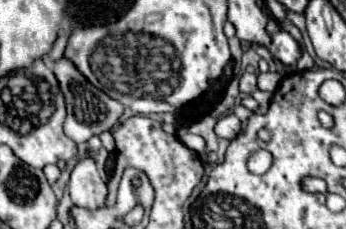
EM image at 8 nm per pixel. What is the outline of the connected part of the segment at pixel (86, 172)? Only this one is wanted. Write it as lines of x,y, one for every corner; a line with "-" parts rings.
92,136
88,140
88,144
90,144
90,154
86,158
78,160
78,164
74,166
74,170
70,174
68,192
76,206
96,210
96,208
104,208
108,186
106,186
106,182
100,180
96,164
94,164
94,152
98,152
98,148
102,146
100,138

